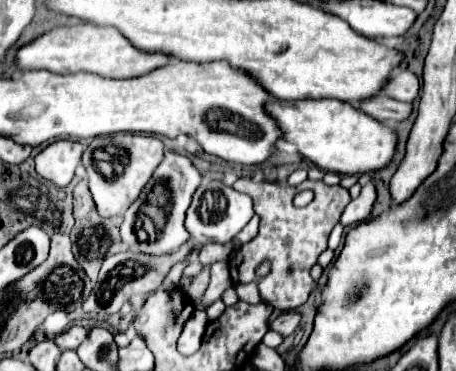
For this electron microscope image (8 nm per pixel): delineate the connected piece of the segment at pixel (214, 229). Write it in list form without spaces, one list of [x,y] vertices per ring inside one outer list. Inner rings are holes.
[[[211,181],[207,185],[201,185],[195,191],[191,209],[187,211],[185,227],[187,227],[189,235],[191,235],[191,239],[195,243],[199,243],[199,245],[205,245],[205,243],[229,243],[251,221],[253,215],[255,215],[255,211],[253,211],[253,201],[251,201],[249,195],[239,193],[233,187],[223,185],[221,181]],[[211,195],[213,195],[213,199],[211,199]],[[211,209],[215,209],[215,211],[211,211]]]

